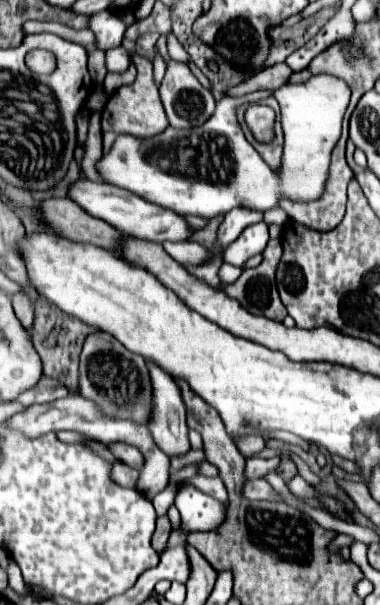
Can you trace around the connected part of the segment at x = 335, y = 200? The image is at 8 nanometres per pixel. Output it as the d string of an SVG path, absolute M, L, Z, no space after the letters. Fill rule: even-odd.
M332 155L330 177L326 181L326 191L322 199L314 203L290 203L284 201L280 207L288 213L288 217L300 225L306 225L314 231L330 231L334 229L346 209L346 185L354 177L352 169L348 167L344 155Z

